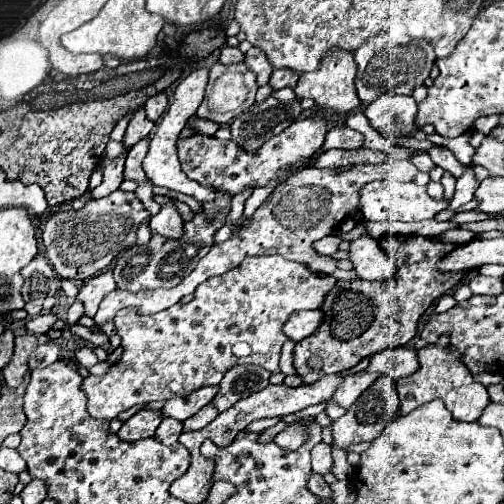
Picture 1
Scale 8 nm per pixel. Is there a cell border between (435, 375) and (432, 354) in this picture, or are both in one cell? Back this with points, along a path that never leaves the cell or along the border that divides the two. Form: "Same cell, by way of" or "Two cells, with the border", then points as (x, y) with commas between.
Same cell, by way of (435, 365)

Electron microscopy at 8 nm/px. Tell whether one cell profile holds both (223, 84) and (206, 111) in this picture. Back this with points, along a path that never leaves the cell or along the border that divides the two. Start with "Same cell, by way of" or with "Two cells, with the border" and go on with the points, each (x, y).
Same cell, by way of (220, 99)

